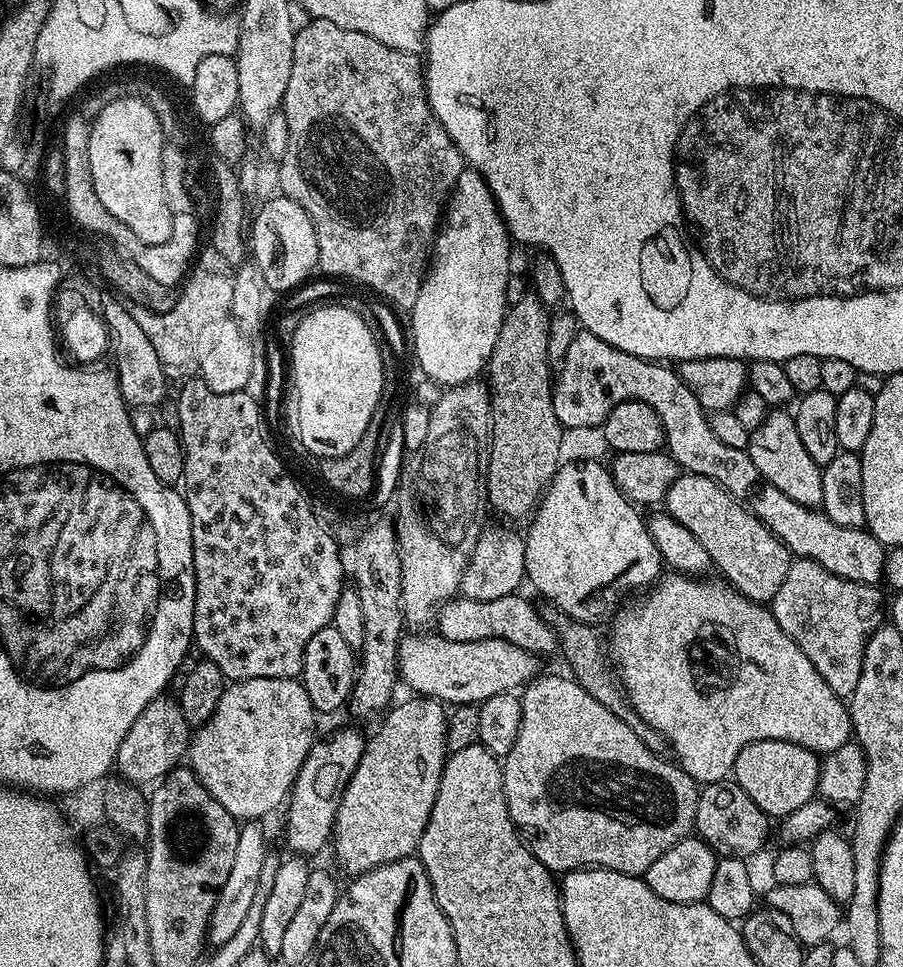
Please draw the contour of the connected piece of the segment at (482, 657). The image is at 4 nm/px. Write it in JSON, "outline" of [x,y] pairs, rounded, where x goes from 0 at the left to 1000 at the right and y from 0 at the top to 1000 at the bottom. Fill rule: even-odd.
{"outline":[[[480,656],[480,658],[449,657],[444,661],[443,670],[439,676],[441,699],[445,707],[457,711],[461,720],[472,720],[496,730],[513,728],[529,730],[538,722],[547,722],[547,718],[579,713],[599,698],[598,683],[599,679],[595,675],[584,674],[578,672],[578,668],[569,668],[551,660],[529,664],[503,664],[486,656]]]}

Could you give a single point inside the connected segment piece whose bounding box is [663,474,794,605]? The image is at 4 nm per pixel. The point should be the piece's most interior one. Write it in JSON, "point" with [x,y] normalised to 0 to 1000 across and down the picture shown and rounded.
{"point":[835,580]}

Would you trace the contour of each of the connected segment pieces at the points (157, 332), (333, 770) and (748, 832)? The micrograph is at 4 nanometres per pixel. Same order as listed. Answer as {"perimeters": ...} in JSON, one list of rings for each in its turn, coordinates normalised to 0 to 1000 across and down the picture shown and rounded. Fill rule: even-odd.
{"perimeters":[[[[231,263],[221,267],[212,274],[198,299],[196,312],[186,324],[171,324],[152,316],[145,320],[148,333],[157,337],[162,350],[166,350],[166,358],[171,358],[183,382],[192,386],[216,386],[220,378],[221,358],[228,352],[229,338],[255,327],[256,309],[259,306],[258,278],[245,265]]],[[[377,753],[364,765],[354,763],[347,768],[330,796],[317,828],[319,849],[315,852],[315,869],[323,876],[324,882],[346,887],[349,881],[358,879],[362,869],[364,872],[370,860],[377,823],[401,784],[404,768],[404,762],[399,762],[394,753]]],[[[803,805],[781,812],[772,822],[769,856],[796,886],[829,888],[850,869],[854,847],[815,808]]]]}

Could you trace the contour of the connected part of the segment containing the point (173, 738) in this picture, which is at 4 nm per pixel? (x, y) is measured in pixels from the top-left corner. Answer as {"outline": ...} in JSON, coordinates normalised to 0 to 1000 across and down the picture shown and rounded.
{"outline":[[[178,718],[144,751],[144,759],[135,763],[135,771],[128,777],[127,797],[132,806],[152,813],[172,812],[205,785],[210,768],[210,750],[202,738],[198,727],[186,718]]]}

